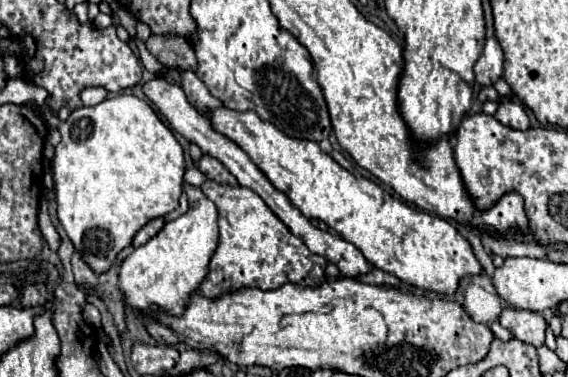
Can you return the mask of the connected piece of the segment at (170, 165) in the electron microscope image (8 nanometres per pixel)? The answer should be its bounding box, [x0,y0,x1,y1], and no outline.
[44,95,186,273]

